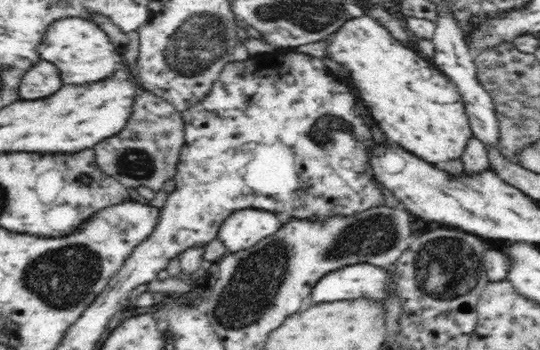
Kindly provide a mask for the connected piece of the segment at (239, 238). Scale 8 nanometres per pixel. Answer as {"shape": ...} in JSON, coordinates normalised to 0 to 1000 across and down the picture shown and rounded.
{"shape":[[[444,597],[420,617],[404,671],[424,717],[450,717],[476,700],[491,677],[509,671],[524,649],[524,631],[487,597]]]}

